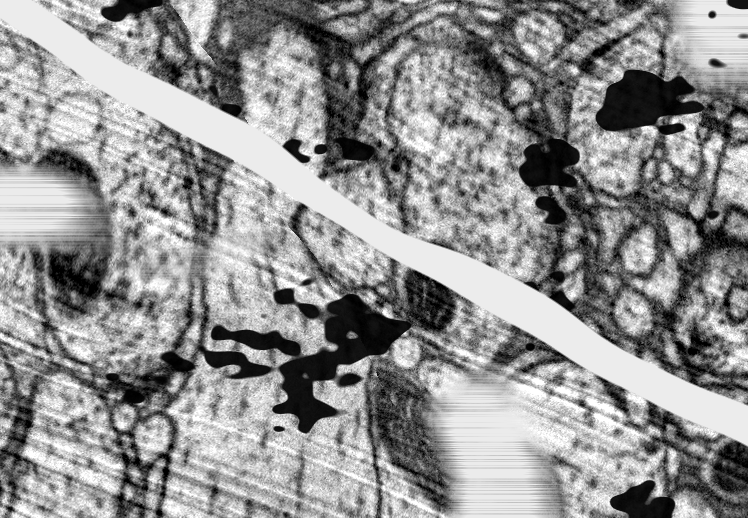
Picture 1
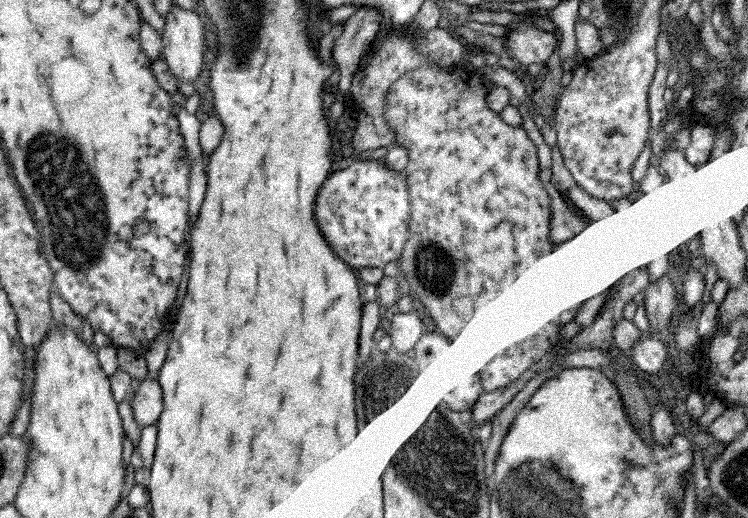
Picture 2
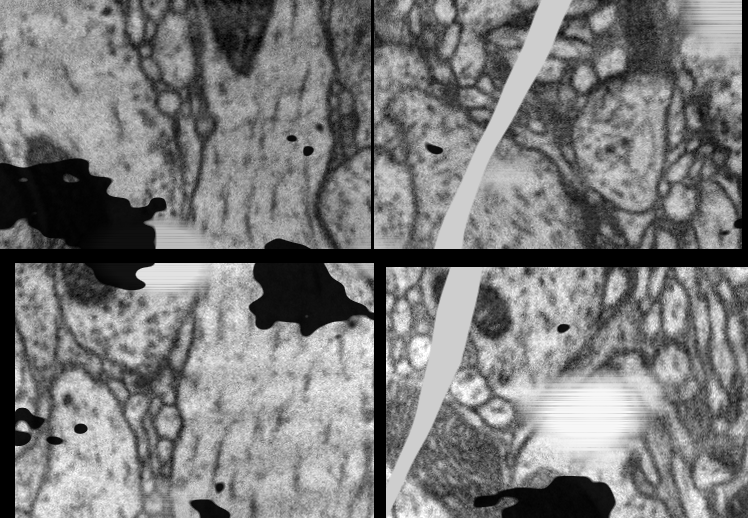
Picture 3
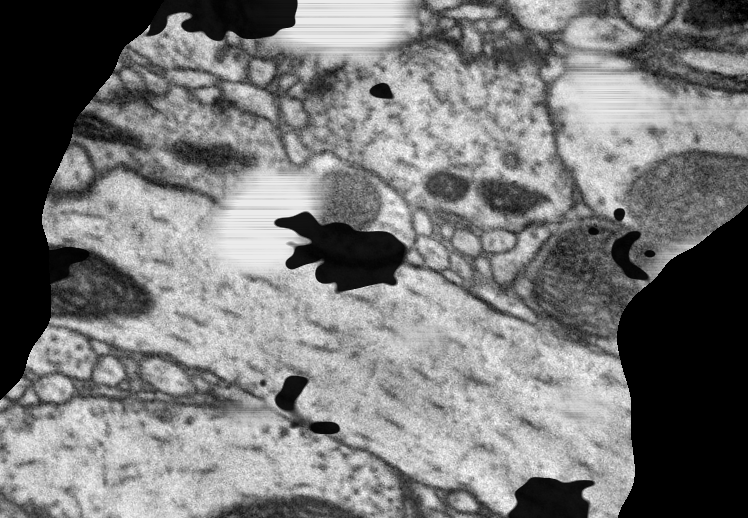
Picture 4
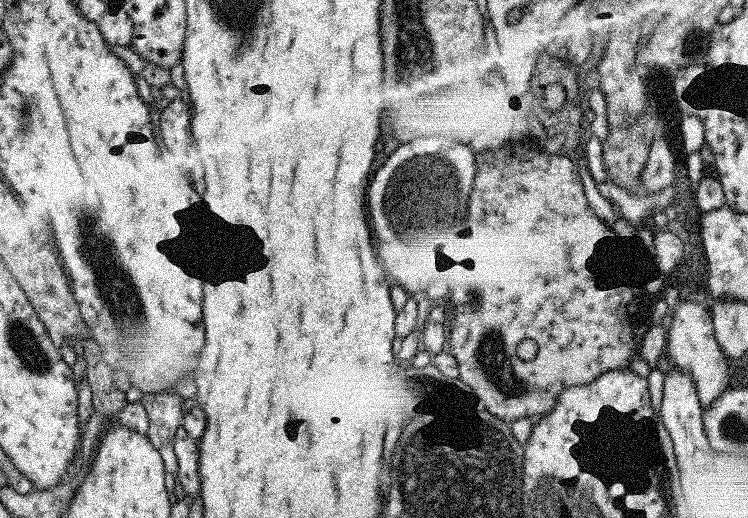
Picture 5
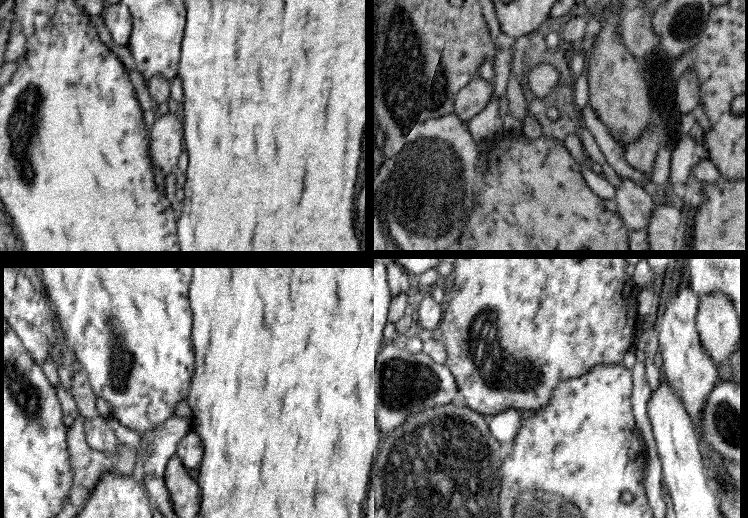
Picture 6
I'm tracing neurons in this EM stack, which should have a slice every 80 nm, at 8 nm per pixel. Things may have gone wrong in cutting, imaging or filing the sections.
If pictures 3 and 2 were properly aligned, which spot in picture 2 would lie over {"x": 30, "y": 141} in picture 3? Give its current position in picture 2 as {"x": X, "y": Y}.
{"x": 34, "y": 147}

